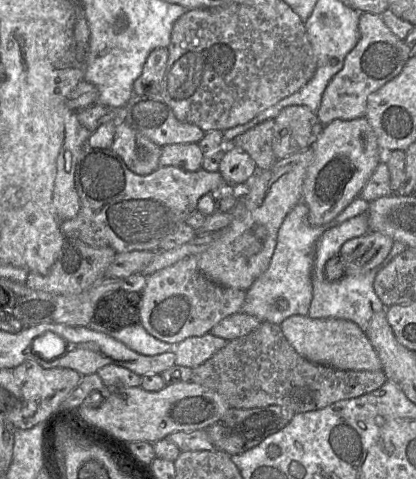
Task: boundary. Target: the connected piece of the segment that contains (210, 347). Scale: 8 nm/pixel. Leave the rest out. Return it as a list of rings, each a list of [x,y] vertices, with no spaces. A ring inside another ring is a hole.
[[[210,333],[188,337],[176,346],[175,365],[196,368],[221,350],[227,342]]]

